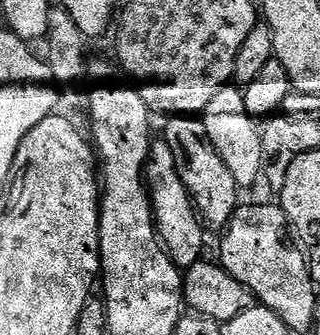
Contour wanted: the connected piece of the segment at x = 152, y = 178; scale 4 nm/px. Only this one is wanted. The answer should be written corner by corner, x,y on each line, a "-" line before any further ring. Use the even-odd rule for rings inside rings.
162,140
152,141
147,156
145,181
151,196
151,208
155,215
155,229
175,265
186,268
200,261
203,254
203,230
194,202
191,201
185,184
181,184
181,176
177,176
177,164
173,164
173,152
169,152
169,144

